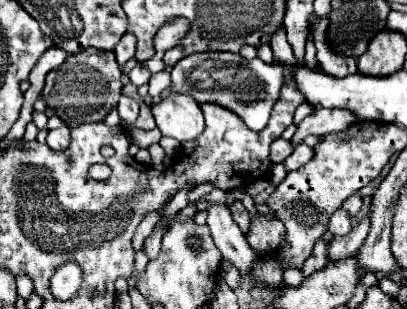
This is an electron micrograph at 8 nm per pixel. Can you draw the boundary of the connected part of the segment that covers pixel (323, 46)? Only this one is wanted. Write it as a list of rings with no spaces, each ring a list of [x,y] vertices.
[[[328,17],[324,19],[314,19],[314,45],[318,49],[318,61],[324,73],[332,75],[332,77],[346,77],[350,73],[356,73],[356,59],[354,57],[344,57],[336,51],[332,51],[328,39],[326,39],[326,29],[328,29]]]

